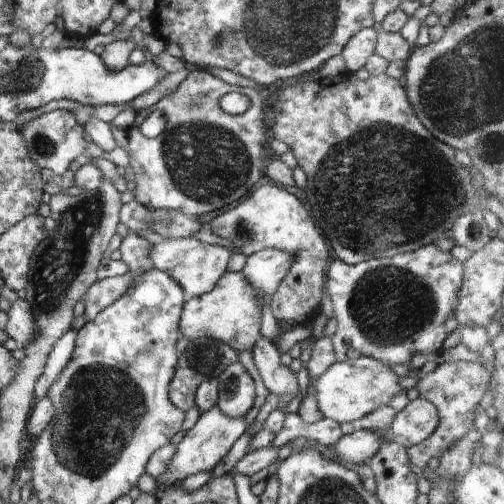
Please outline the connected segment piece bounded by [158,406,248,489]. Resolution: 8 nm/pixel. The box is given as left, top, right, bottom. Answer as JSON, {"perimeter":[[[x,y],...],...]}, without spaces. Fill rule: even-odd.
{"perimeter":[[[218,406],[200,414],[196,424],[186,432],[182,442],[176,445],[176,454],[174,454],[168,470],[158,479],[159,489],[181,484],[185,478],[198,472],[211,472],[248,429],[244,418],[245,416],[242,416],[242,418],[228,418],[224,412],[220,411]]]}

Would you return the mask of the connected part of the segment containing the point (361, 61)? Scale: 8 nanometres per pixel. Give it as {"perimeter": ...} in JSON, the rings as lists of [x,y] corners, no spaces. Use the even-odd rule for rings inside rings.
{"perimeter":[[[372,27],[364,28],[356,32],[346,46],[341,55],[346,62],[348,73],[355,74],[358,70],[364,67],[366,60],[375,54],[377,33]]]}

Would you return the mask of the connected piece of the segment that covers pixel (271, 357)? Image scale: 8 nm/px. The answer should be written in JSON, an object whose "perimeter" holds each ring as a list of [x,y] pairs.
{"perimeter":[[[262,337],[253,350],[254,364],[262,377],[262,382],[270,395],[276,396],[278,410],[286,412],[289,402],[296,397],[299,383],[296,374],[288,366],[281,364],[281,354],[274,341]]]}

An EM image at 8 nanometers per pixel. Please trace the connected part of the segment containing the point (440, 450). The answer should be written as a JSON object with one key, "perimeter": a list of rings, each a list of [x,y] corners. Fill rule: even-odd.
{"perimeter":[[[446,362],[438,365],[436,370],[426,374],[418,380],[416,388],[419,396],[432,402],[438,412],[439,424],[434,433],[422,443],[416,444],[407,449],[410,465],[418,466],[422,470],[427,468],[431,458],[439,458],[456,442],[460,440],[470,428],[475,428],[474,416],[476,416],[476,404],[480,400],[491,380],[491,374],[482,363],[477,362]]]}

